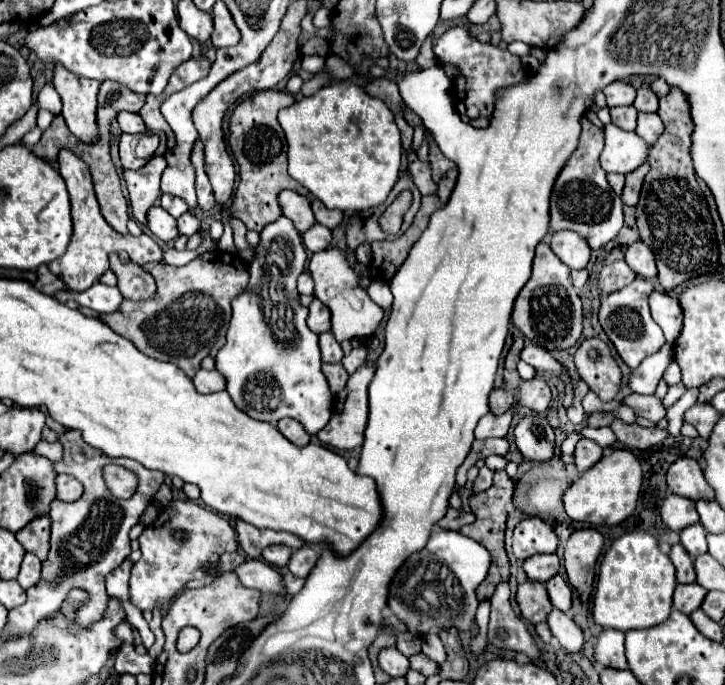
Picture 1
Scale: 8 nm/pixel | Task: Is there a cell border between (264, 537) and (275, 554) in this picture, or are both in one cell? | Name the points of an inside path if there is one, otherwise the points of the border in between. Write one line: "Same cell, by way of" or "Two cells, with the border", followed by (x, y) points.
Two cells, with the border (261, 558), (261, 554), (264, 552), (264, 549), (267, 549), (270, 545), (288, 545), (289, 548), (293, 549), (293, 551)

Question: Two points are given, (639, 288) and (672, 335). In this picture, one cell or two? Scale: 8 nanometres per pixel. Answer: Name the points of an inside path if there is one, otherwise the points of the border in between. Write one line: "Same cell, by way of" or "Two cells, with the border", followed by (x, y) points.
Two cells, with the border (657, 288), (649, 296), (649, 308), (651, 311), (652, 319), (654, 319), (654, 321), (662, 328), (667, 344)

